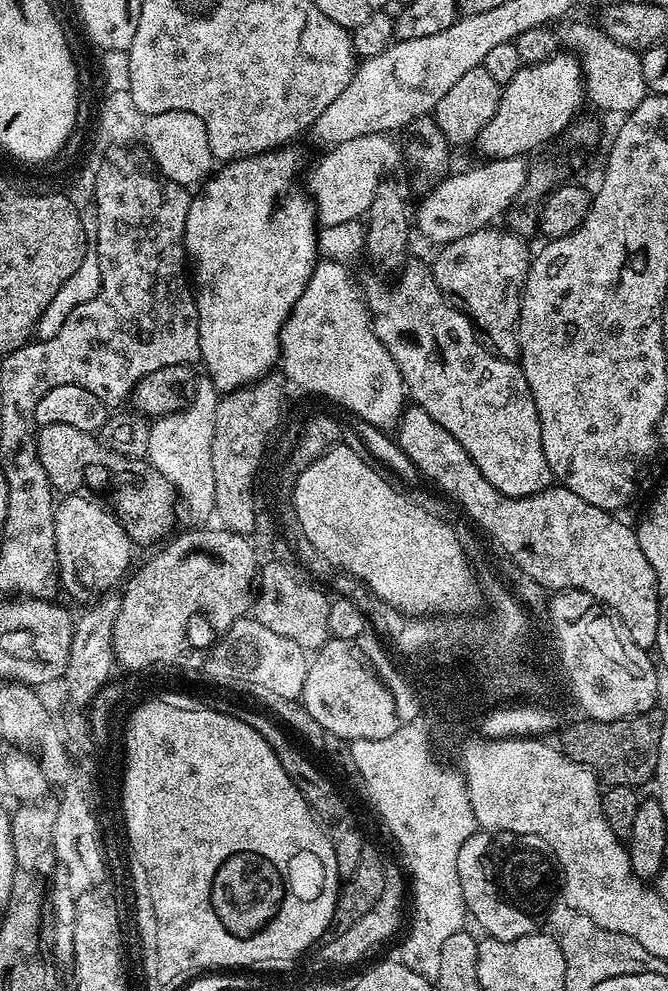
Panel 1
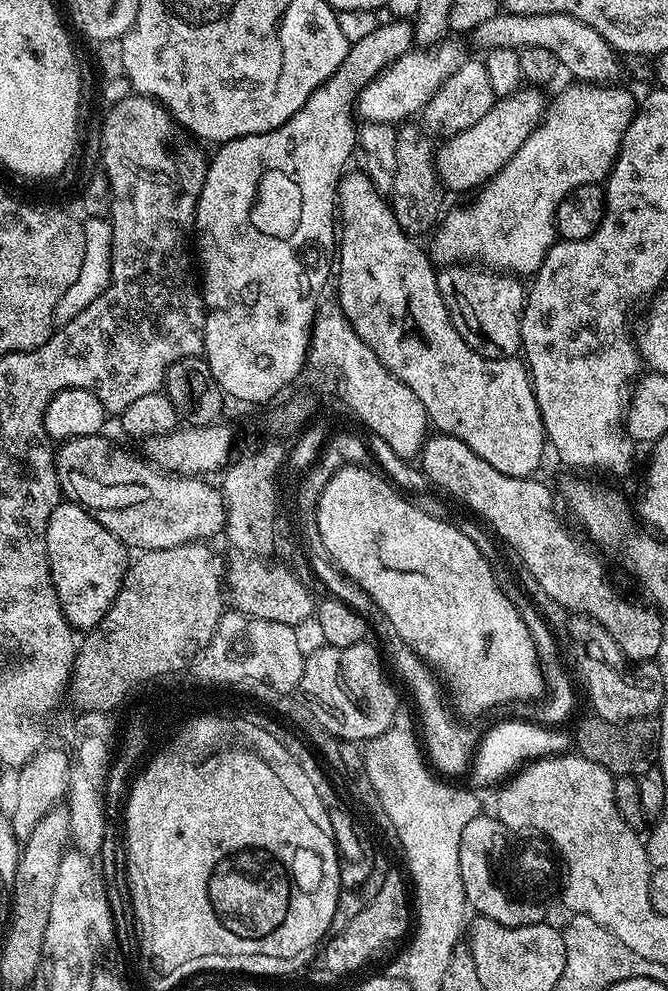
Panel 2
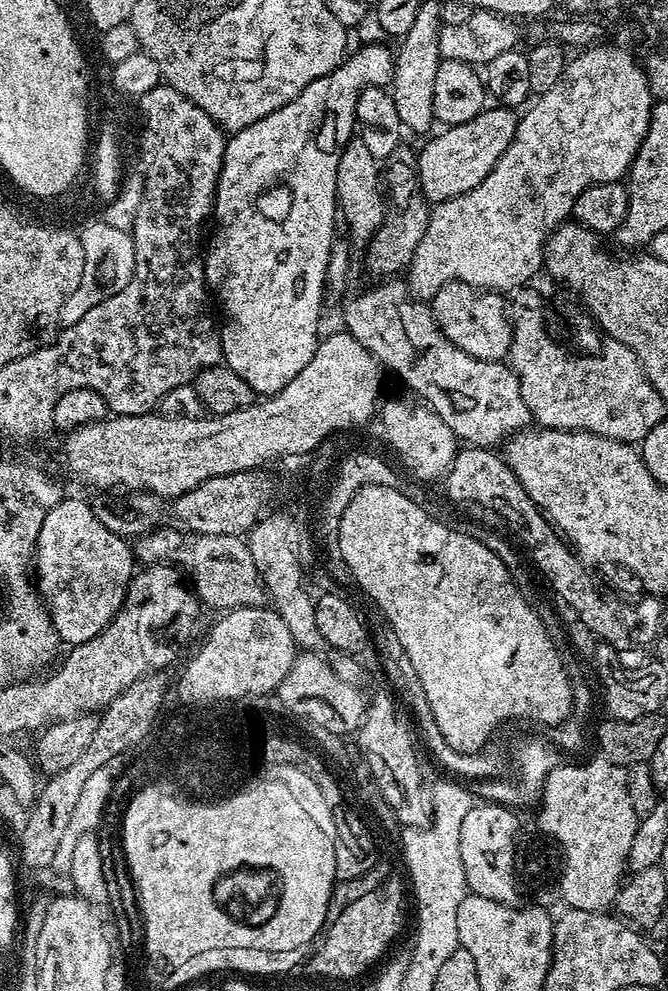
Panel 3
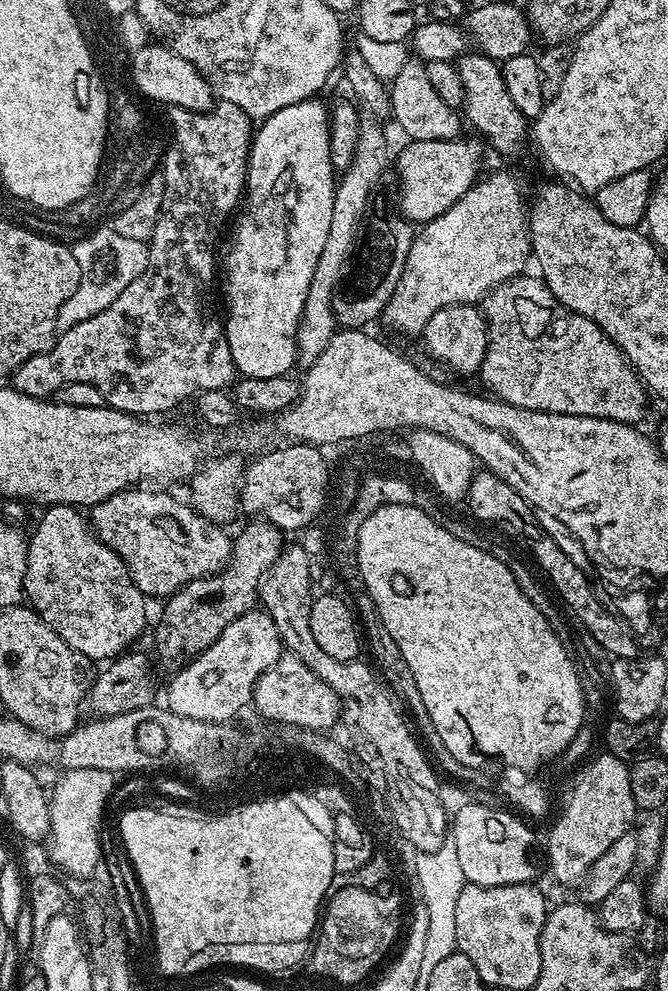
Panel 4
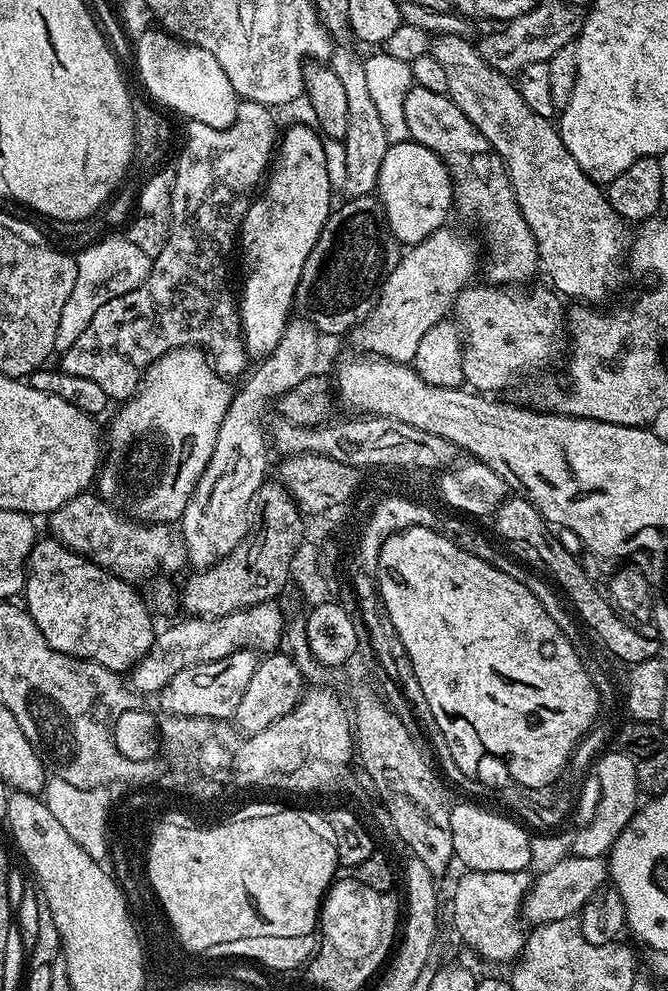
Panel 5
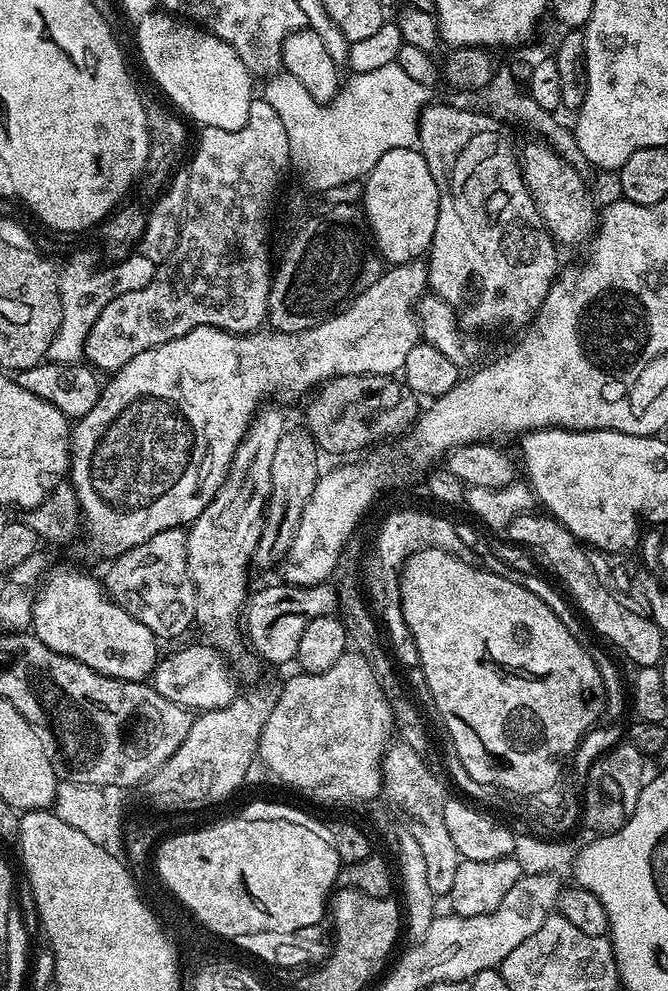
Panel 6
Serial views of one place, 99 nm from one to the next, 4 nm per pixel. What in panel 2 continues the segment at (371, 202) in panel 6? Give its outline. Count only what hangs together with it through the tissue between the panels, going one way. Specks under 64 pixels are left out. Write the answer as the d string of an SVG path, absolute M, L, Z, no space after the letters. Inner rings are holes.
M528 86L519 92L502 96L492 105L490 114L485 114L470 130L462 130L462 134L447 137L436 150L436 173L440 176L440 183L449 193L466 192L479 189L488 183L493 176L497 176L518 154L522 142L530 138L530 134L540 125L546 111L546 99L543 91Z

